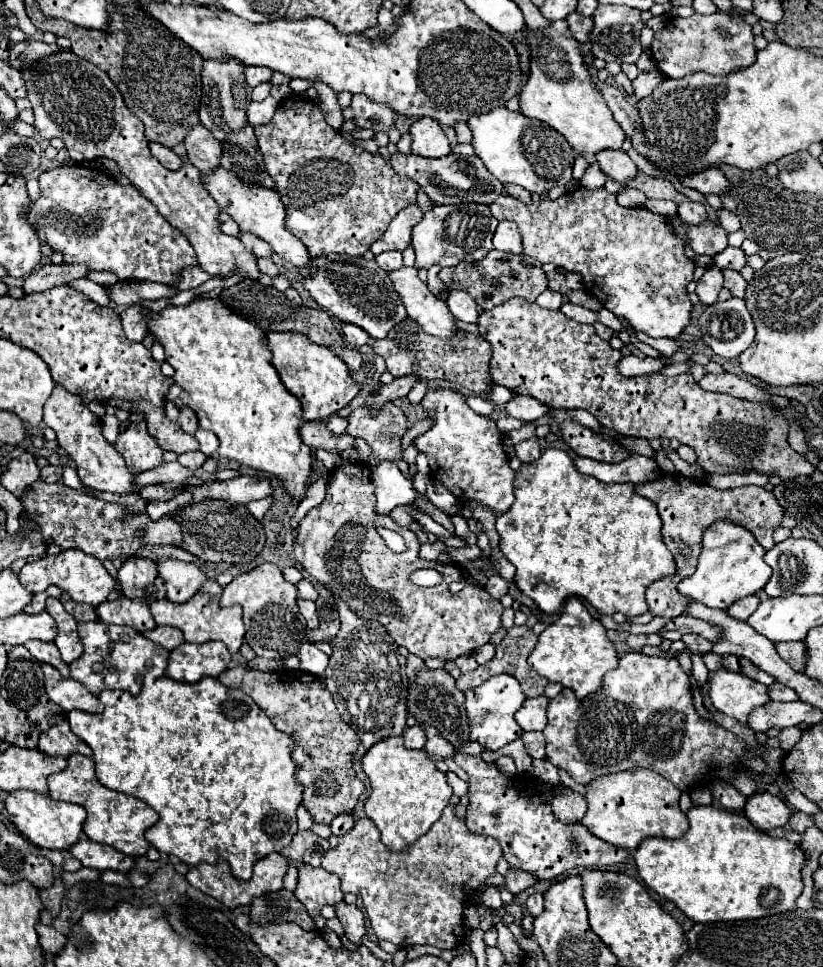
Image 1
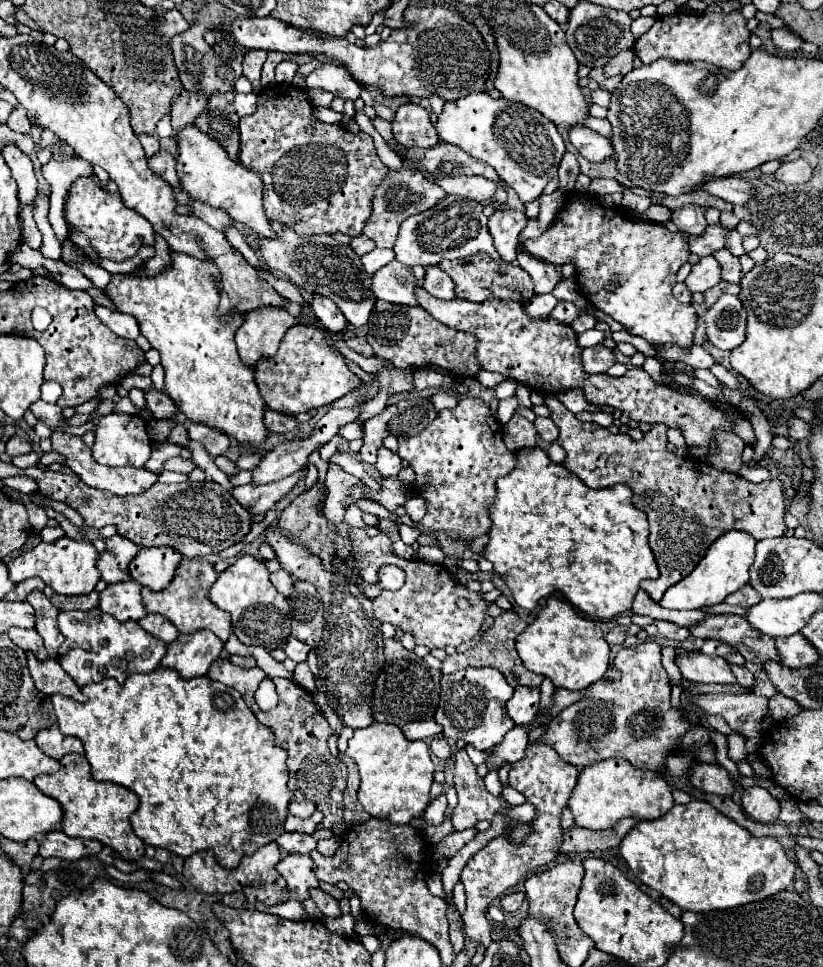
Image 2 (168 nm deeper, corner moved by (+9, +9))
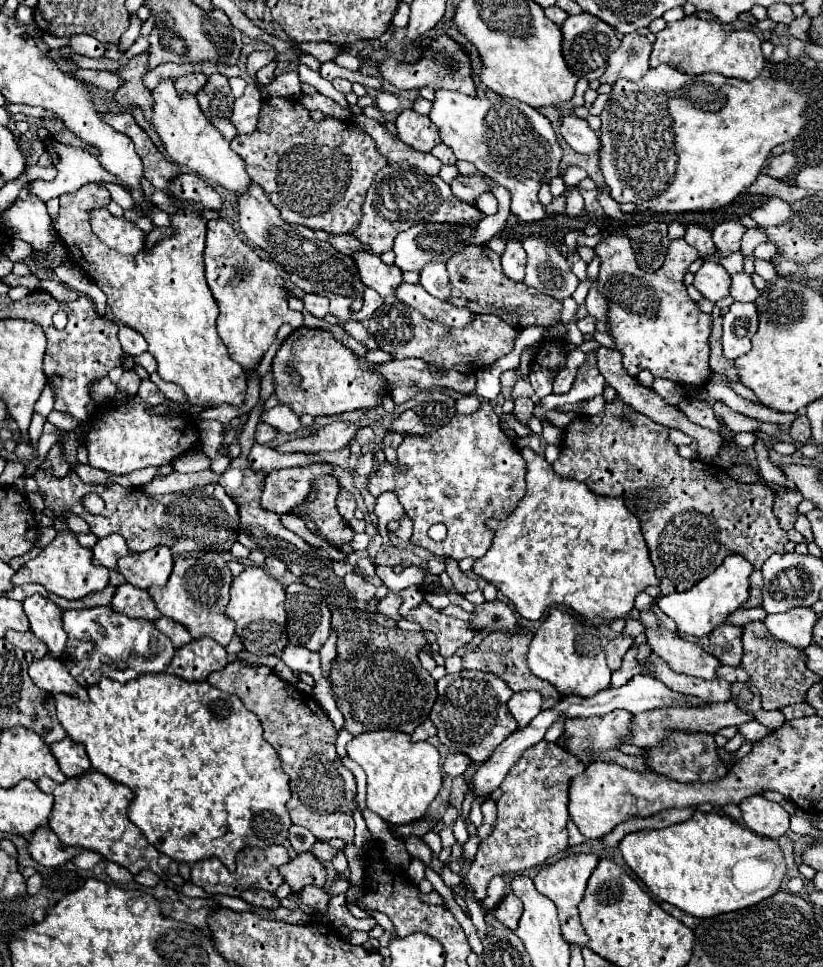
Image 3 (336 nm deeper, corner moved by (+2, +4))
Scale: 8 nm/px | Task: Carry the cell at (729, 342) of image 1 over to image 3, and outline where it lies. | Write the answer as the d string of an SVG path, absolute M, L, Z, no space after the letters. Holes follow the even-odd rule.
M734 302L724 314L722 352L726 358L738 358L750 350L750 338L758 328L758 312L752 302Z

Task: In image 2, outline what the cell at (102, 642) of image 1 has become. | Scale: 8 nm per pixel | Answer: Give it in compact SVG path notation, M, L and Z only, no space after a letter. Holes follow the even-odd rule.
M97 607L91 611L61 611L57 621L65 637L63 645L59 647L57 661L79 687L103 681L107 677L123 683L131 673L151 673L159 667L159 661L167 649L161 639L149 635L139 623L121 623L107 613L101 613Z

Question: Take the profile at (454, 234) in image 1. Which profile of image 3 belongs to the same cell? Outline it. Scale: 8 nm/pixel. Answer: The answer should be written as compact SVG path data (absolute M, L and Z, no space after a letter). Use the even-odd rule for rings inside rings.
M466 222L462 224L416 224L408 228L406 232L400 232L400 236L394 240L394 254L396 254L394 264L406 272L408 270L420 272L428 262L448 262L454 254L470 246L470 242L462 238L464 230L470 230L470 234L476 232L476 228L472 228L470 224L466 226Z

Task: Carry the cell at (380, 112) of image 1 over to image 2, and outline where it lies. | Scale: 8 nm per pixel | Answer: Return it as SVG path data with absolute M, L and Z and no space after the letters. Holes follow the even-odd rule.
M321 63L311 75L305 77L305 83L307 83L307 89L327 89L337 97L351 99L351 101L355 101L361 93L361 85L349 75L349 71L333 63Z

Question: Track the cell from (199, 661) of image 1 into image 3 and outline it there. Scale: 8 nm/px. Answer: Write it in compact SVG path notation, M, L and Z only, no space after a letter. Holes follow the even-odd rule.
M210 636L188 642L178 648L172 658L172 672L184 680L206 680L210 672L216 672L228 664L226 648Z

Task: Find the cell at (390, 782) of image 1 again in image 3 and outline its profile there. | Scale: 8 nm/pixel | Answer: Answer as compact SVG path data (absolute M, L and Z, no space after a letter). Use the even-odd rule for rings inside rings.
M376 730L358 734L348 746L348 756L358 762L368 776L366 806L376 812L384 822L408 824L420 820L430 802L442 786L440 754L430 742L412 744L410 736L398 730Z

